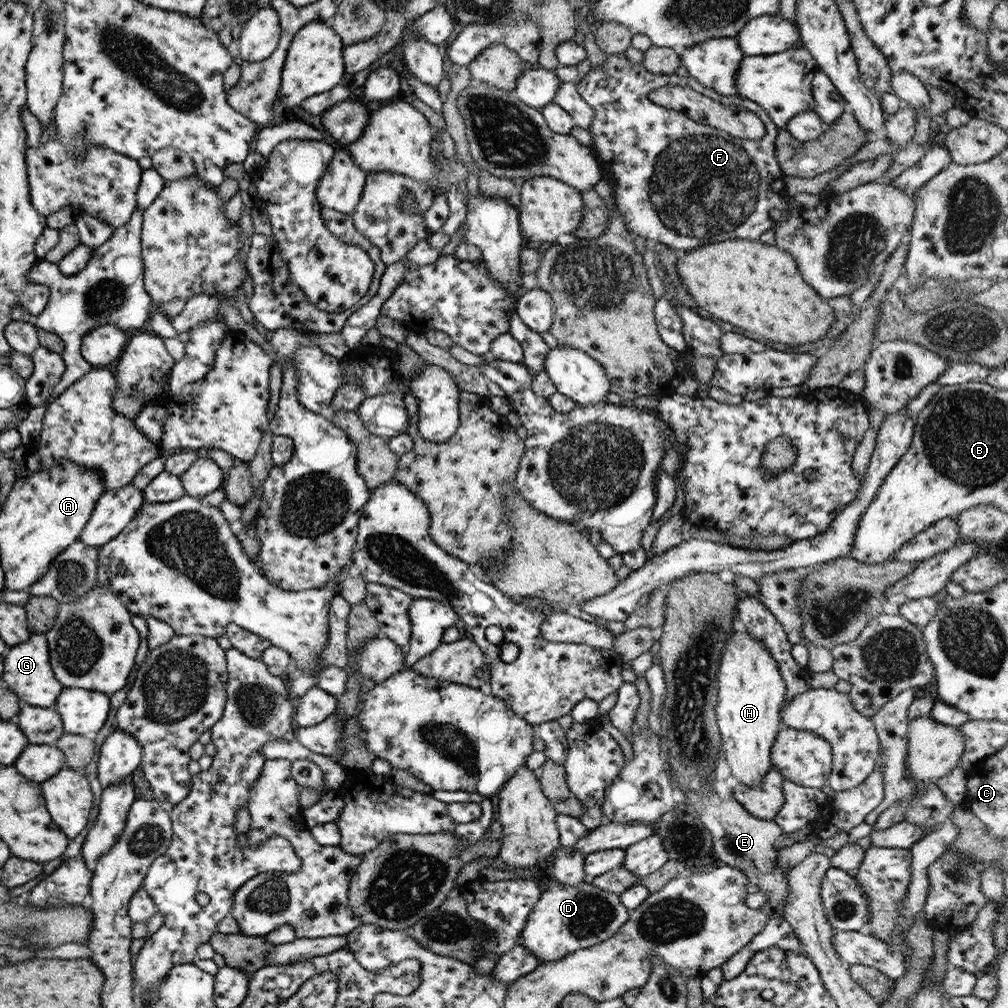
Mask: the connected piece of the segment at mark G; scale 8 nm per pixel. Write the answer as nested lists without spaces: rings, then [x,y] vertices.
[[[31,633],[25,642],[10,647],[7,655],[2,658],[1,684],[16,693],[22,704],[43,708],[53,707],[62,686],[53,676],[47,660],[48,650],[44,635]]]

